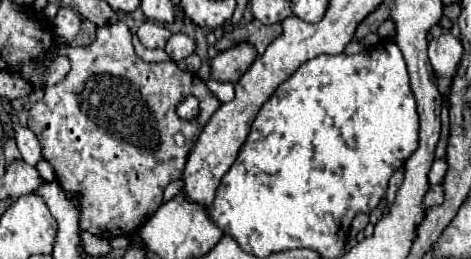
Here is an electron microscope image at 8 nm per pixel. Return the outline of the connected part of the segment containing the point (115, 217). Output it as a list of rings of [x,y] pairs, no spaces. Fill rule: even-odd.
[[[119,19],[97,27],[97,35],[91,45],[71,47],[57,43],[57,51],[71,59],[71,71],[67,73],[65,81],[43,89],[43,99],[31,109],[29,129],[35,131],[43,157],[53,165],[61,187],[67,193],[77,193],[81,205],[81,229],[105,239],[131,235],[149,213],[159,209],[163,189],[181,179],[189,151],[221,103],[209,93],[205,81],[201,81],[195,73],[181,71],[175,61],[141,61],[141,57],[137,57],[133,51],[129,27]],[[189,95],[199,99],[199,115],[185,121],[177,115],[177,105]],[[177,133],[183,133],[183,145],[175,143]]]

